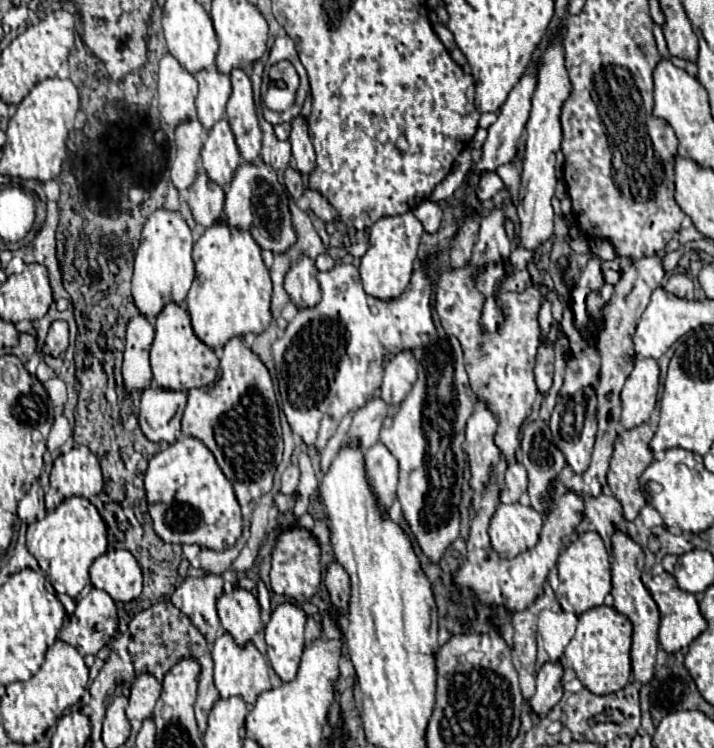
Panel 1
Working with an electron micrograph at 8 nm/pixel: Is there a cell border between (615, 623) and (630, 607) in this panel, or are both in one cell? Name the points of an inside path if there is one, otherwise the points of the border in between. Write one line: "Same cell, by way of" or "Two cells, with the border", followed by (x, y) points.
Two cells, with the border (613, 607), (620, 614), (624, 614), (633, 626), (631, 645), (633, 675)

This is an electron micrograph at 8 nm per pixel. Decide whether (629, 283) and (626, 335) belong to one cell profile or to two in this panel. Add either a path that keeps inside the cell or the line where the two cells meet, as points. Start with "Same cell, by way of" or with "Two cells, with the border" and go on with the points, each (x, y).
Same cell, by way of (618, 301), (626, 321)

